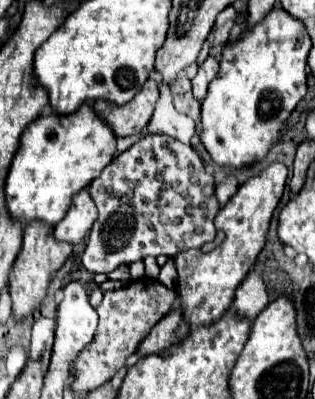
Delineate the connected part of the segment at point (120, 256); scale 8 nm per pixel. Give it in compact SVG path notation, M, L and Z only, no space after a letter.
M153 134L135 142L129 150L111 160L101 176L89 184L89 192L99 208L99 218L89 232L89 240L83 252L83 266L93 274L109 274L119 264L131 264L147 256L157 258L159 254L163 254L171 258L177 252L201 248L215 238L213 220L219 212L219 202L215 198L215 180L205 172L205 166L197 152L169 136Z

